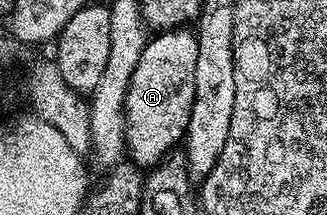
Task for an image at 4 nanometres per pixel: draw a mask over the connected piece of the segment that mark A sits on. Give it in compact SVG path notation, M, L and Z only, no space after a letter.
M176 28L156 33L141 52L137 68L129 80L125 96L125 154L130 161L140 168L154 168L184 141L189 128L189 116L193 112L193 72L197 68L196 31L191 28Z

